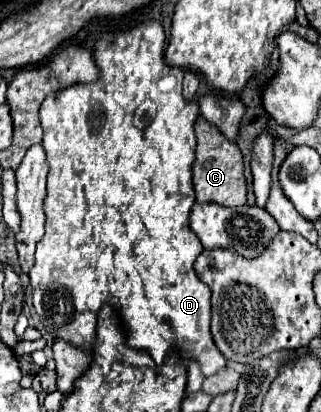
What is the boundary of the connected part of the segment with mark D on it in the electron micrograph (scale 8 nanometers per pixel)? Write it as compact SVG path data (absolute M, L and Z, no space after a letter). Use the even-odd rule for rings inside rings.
M146 20L136 24L130 30L122 30L120 34L116 32L105 33L98 38L94 46L94 62L100 70L100 76L92 84L72 84L56 94L50 94L44 98L40 106L40 120L42 120L42 130L44 130L44 150L48 154L48 196L46 196L46 234L42 242L36 248L36 264L30 270L30 284L32 284L32 298L34 298L34 308L40 316L40 322L46 332L50 332L54 338L64 338L80 348L90 350L94 344L94 330L96 330L96 314L102 308L102 304L110 304L116 308L118 316L124 322L126 334L128 334L128 346L146 350L156 364L162 364L162 358L170 348L176 348L182 352L182 356L194 358L200 364L200 370L204 376L214 374L216 370L226 366L226 358L220 354L220 350L212 342L210 334L210 288L196 276L192 264L196 256L202 252L202 244L198 236L190 230L188 218L190 218L190 208L196 202L194 188L192 188L192 164L194 164L194 150L196 150L196 136L194 136L194 122L200 114L198 104L192 100L184 100L182 96L182 81L184 70L175 66L168 66L164 62L164 30L158 20ZM106 38L114 38L110 44L106 44Z

